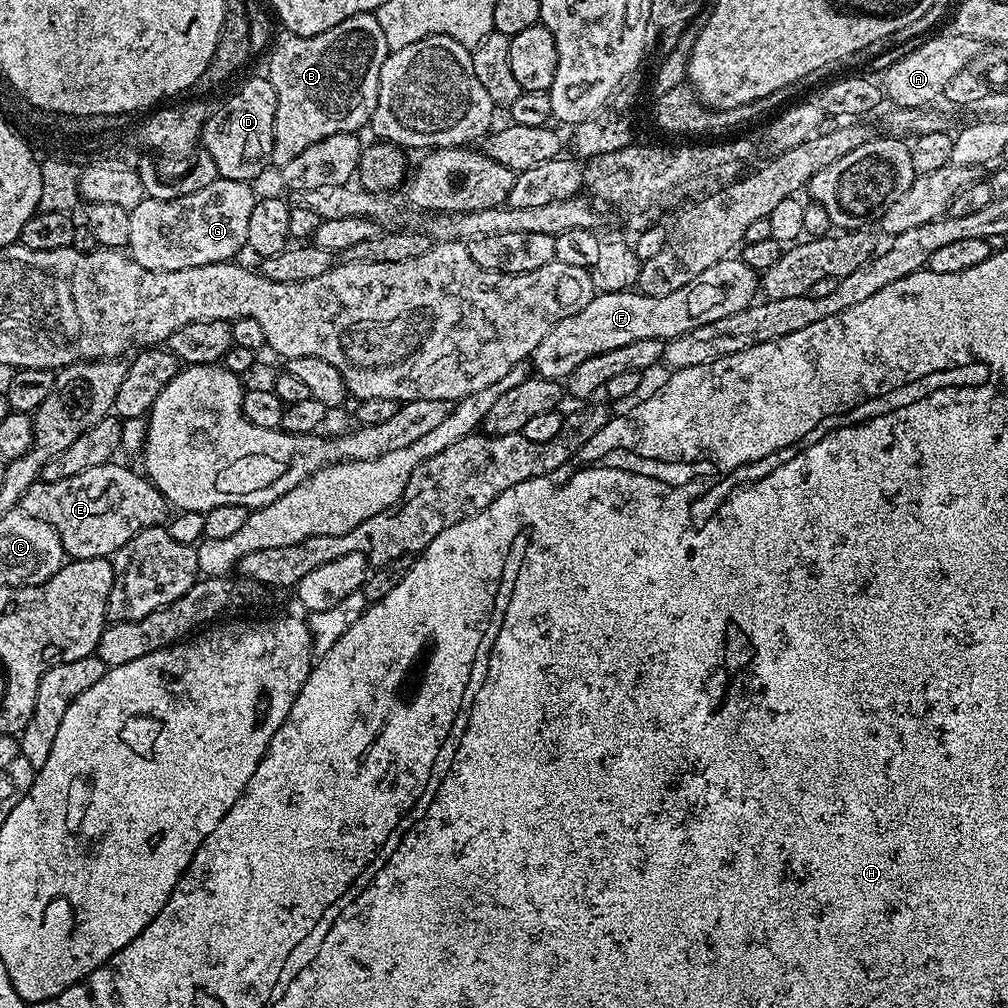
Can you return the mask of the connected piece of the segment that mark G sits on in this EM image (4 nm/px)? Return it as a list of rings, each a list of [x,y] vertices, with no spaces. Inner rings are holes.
[[[218,178],[184,197],[171,197],[169,200],[146,198],[138,202],[130,210],[130,242],[126,249],[138,266],[146,270],[186,270],[194,266],[210,266],[211,264],[226,264],[237,259],[240,251],[245,251],[248,239],[246,233],[250,226],[250,214],[258,199],[257,193],[252,193],[253,185],[242,180],[226,180]]]

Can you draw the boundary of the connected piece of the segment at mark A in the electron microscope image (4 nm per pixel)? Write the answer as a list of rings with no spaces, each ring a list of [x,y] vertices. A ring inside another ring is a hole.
[[[947,34],[948,36],[929,35],[926,42],[922,42],[922,46],[918,46],[918,50],[914,50],[914,54],[906,54],[906,58],[898,58],[898,62],[891,64],[889,68],[885,68],[882,73],[882,87],[884,95],[895,107],[898,108],[927,108],[935,105],[934,102],[943,97],[946,90],[946,82],[950,82],[950,78],[954,78],[954,74],[958,74],[958,70],[969,67],[969,64],[982,49],[979,40],[974,38],[966,38],[955,34]]]

